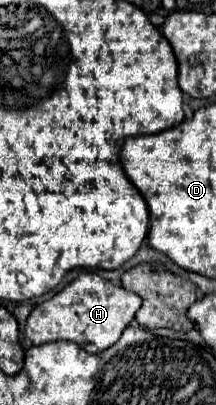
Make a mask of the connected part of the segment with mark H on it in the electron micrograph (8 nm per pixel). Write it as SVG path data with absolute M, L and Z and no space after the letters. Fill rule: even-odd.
M83 272L51 300L45 300L33 308L23 334L37 346L55 340L69 340L79 344L89 354L99 354L121 338L139 308L141 298L137 294L125 290L123 286L113 286L99 274Z

